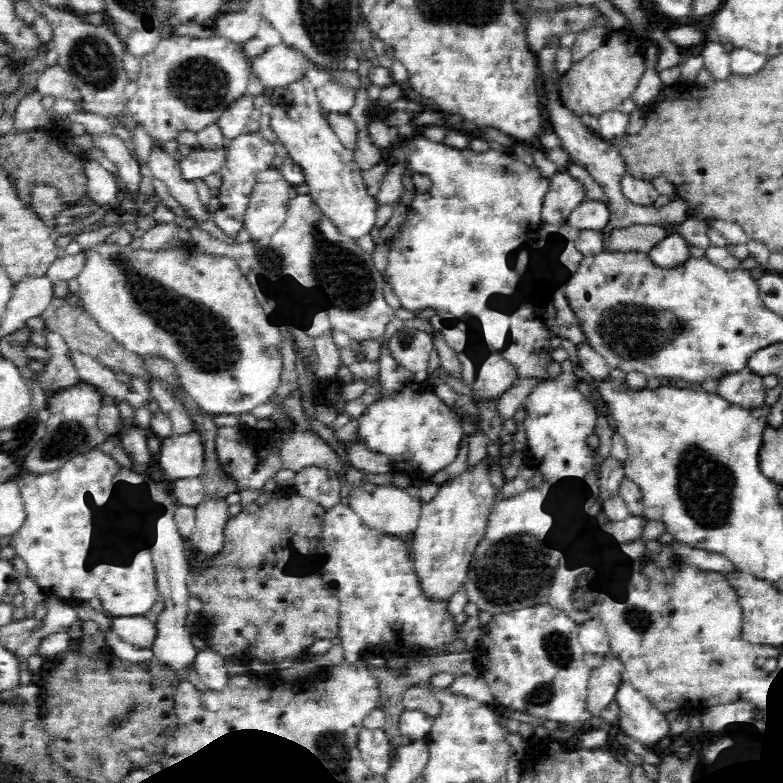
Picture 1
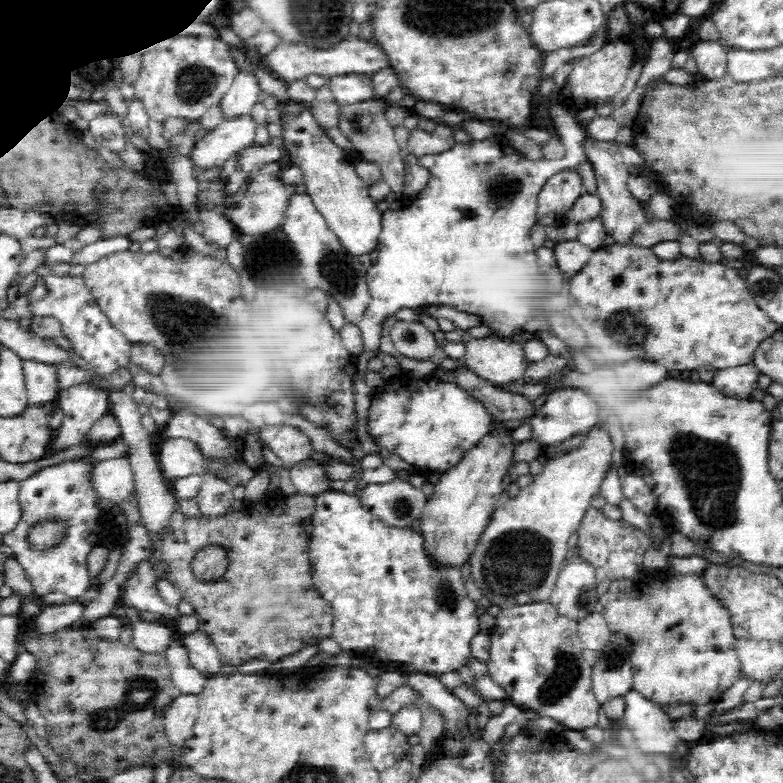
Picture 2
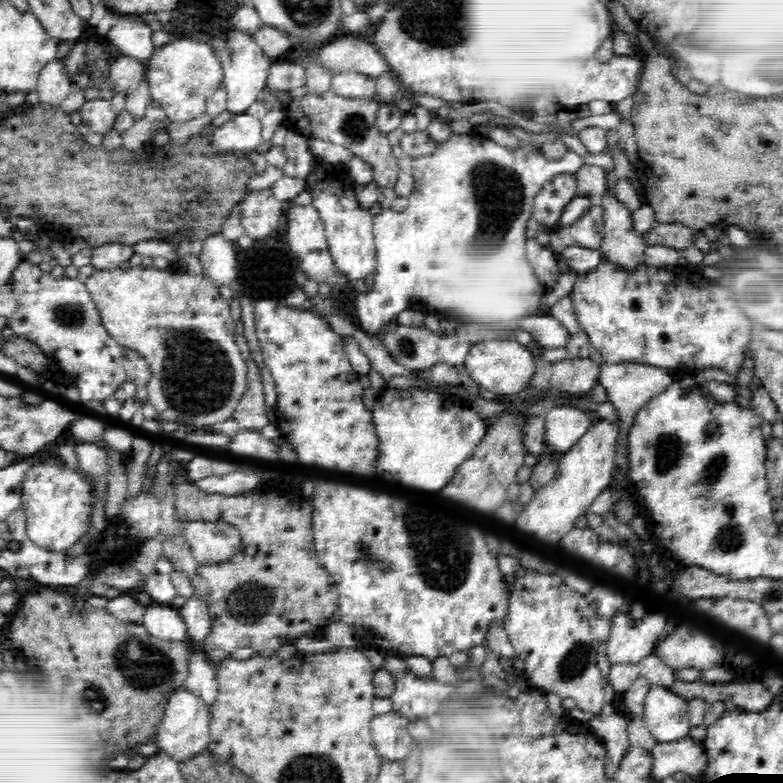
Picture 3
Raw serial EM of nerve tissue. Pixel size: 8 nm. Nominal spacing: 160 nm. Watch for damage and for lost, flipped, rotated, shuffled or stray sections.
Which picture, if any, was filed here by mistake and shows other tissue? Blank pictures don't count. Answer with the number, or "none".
none

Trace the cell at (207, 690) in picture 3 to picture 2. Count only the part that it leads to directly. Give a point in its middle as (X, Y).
(191, 683)

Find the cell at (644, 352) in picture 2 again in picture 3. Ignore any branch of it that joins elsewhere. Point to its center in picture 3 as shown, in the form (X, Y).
(675, 318)

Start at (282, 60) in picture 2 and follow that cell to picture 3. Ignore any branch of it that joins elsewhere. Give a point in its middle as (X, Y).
(338, 55)

